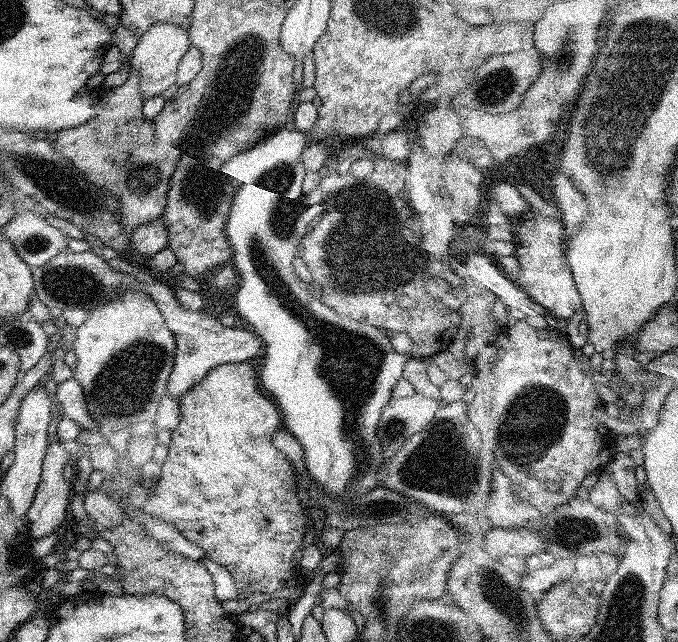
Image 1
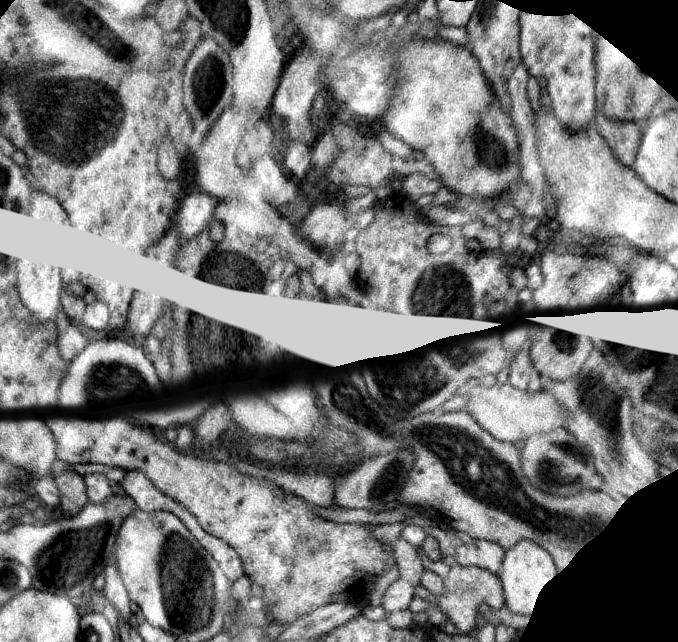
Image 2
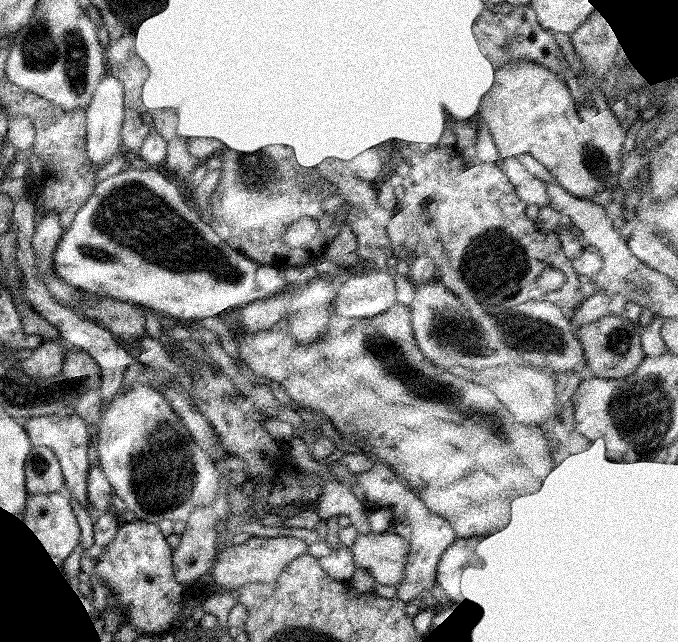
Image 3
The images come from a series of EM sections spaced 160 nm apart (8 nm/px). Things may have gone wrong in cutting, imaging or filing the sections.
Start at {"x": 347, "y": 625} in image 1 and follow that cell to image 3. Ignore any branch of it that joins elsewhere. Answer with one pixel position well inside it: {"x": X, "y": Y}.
{"x": 429, "y": 536}

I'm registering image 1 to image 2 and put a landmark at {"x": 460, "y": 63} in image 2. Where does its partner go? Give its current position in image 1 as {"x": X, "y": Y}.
{"x": 661, "y": 299}

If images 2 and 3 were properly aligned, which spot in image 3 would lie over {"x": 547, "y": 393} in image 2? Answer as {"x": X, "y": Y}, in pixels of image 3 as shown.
{"x": 591, "y": 401}

